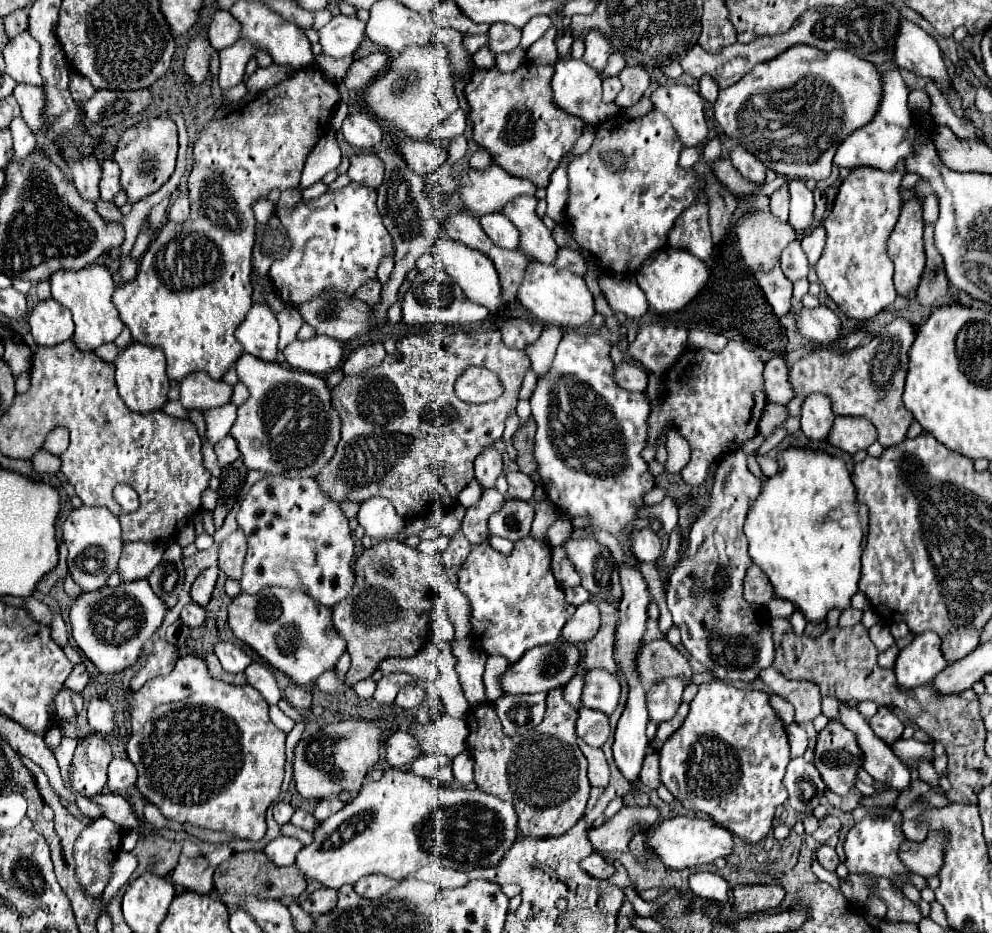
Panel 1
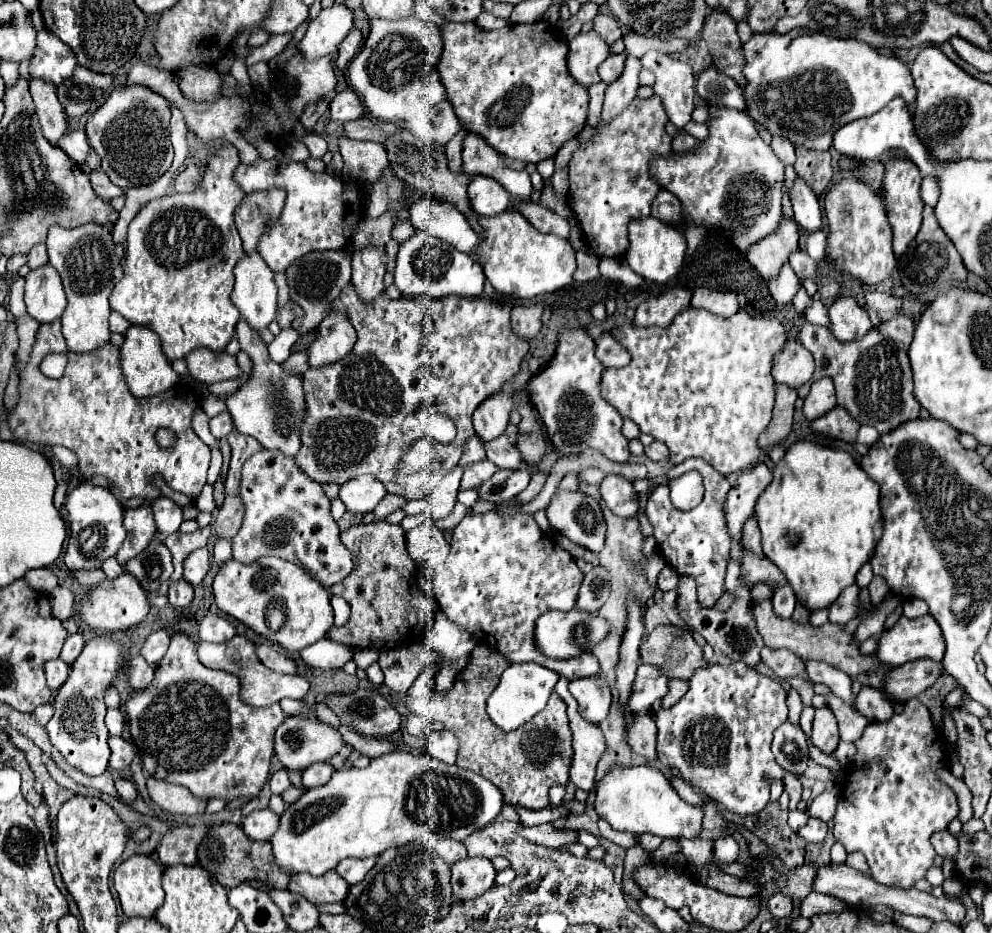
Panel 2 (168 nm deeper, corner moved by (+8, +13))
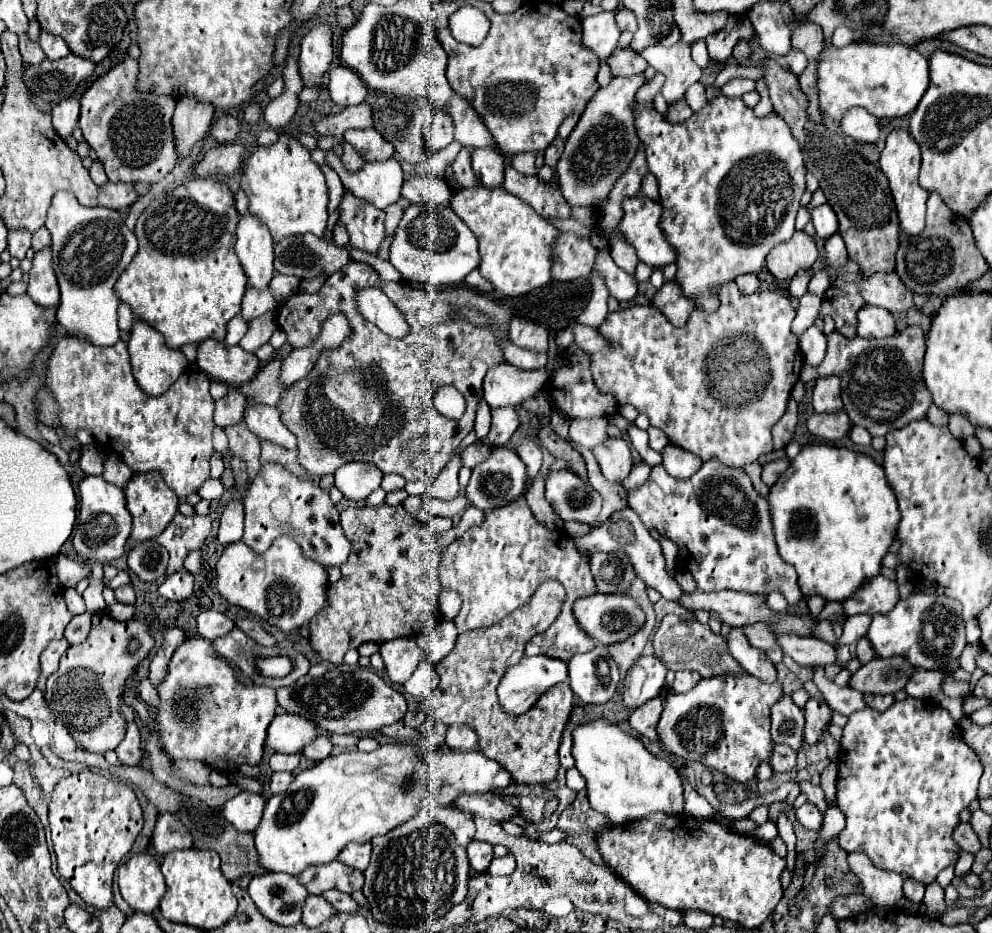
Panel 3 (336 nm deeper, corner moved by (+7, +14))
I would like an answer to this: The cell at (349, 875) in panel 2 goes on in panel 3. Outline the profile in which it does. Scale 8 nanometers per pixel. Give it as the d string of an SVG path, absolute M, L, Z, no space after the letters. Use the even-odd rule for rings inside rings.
M351 842L339 854L341 862L347 862L347 866L355 866L359 870L365 870L369 866L369 858L371 858L371 842L363 842L363 844Z

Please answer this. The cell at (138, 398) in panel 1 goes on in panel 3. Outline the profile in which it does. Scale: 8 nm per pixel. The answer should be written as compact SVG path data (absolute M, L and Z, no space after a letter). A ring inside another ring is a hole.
M135 322L133 330L131 330L131 340L129 340L129 354L131 354L133 374L135 374L141 390L151 394L151 396L163 394L179 378L179 374L187 368L185 354L181 350L167 348L163 334L157 332L147 322Z

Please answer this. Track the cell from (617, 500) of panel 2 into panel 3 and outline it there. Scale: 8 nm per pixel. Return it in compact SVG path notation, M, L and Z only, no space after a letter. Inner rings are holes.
M607 436L607 440L593 448L593 454L601 466L601 472L611 482L623 482L633 468L633 454L629 442L621 436Z

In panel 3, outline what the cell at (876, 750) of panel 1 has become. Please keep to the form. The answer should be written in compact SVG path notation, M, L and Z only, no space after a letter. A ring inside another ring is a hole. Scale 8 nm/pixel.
M775 634L777 644L785 654L789 654L801 666L815 666L815 664L829 664L835 662L835 648L815 636L797 636L797 634Z

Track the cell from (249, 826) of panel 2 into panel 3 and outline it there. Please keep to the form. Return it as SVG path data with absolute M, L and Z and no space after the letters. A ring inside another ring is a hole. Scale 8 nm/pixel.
M239 792L231 800L223 804L223 816L243 832L253 832L261 814L263 814L265 798L253 792Z

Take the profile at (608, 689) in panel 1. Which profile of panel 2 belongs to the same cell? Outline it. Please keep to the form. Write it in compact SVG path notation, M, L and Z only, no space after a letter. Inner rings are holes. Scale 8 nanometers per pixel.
M468 513L460 525L454 529L452 541L450 541L450 553L448 559L434 583L434 595L438 599L440 609L444 615L454 621L458 627L474 635L476 641L482 643L482 639L492 641L492 645L510 661L510 663L524 663L524 661L536 661L552 671L558 671L568 681L572 679L588 679L588 677L600 677L600 665L598 659L590 653L576 655L572 659L542 659L538 651L534 651L532 643L532 629L534 619L551 610L570 611L576 604L576 593L582 583L582 573L576 567L574 559L570 559L570 553L556 545L540 527L536 525L532 515L514 515L514 517L498 517L496 513Z

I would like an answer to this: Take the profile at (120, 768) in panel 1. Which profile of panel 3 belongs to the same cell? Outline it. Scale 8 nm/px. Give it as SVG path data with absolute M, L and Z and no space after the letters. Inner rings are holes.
M129 722L127 724L127 732L125 732L125 738L121 740L121 744L115 748L117 752L117 758L121 764L127 764L127 766L137 766L143 758L143 750L141 750L141 732L137 728L135 722Z

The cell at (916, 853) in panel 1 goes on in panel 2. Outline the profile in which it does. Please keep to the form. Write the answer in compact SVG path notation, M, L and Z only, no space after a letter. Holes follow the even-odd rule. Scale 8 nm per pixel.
M942 831L942 833L934 833L932 835L932 847L936 849L936 855L944 857L944 859L952 859L954 857L954 851L958 851L956 847L956 837L950 835L948 831Z

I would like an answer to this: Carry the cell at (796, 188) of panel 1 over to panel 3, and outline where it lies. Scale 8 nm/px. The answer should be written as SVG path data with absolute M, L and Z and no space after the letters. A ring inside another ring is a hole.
M825 202L821 204L819 208L815 208L811 212L811 218L815 222L815 230L817 230L817 236L827 240L829 236L833 236L837 230L839 230L839 224L837 224L837 216L833 214L833 208Z

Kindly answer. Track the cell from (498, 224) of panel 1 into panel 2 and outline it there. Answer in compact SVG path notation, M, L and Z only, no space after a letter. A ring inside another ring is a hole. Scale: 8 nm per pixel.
M478 175L478 179L472 177L468 197L472 209L482 217L500 215L510 207L510 195L506 195L506 191L502 191L494 179L482 179L482 175Z

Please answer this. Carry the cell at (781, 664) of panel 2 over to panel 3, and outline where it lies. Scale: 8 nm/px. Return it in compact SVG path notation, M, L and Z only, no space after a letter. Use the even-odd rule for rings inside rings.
M761 622L759 624L749 624L749 626L743 626L741 630L747 636L749 644L753 648L763 650L775 664L779 664L783 660L783 652L779 650L779 646L775 642L775 636L771 634L771 630L765 624L761 624Z

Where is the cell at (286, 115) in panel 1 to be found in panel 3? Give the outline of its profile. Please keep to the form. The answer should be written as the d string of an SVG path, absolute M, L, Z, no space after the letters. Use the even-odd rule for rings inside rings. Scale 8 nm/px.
M195 178L175 188L171 198L165 198L165 194L155 198L139 216L135 224L139 250L115 288L121 302L129 304L137 318L151 324L165 336L167 346L181 348L189 342L203 342L207 338L223 340L227 322L239 314L241 298L247 288L247 276L233 248L237 220L239 214L227 184L203 178Z

